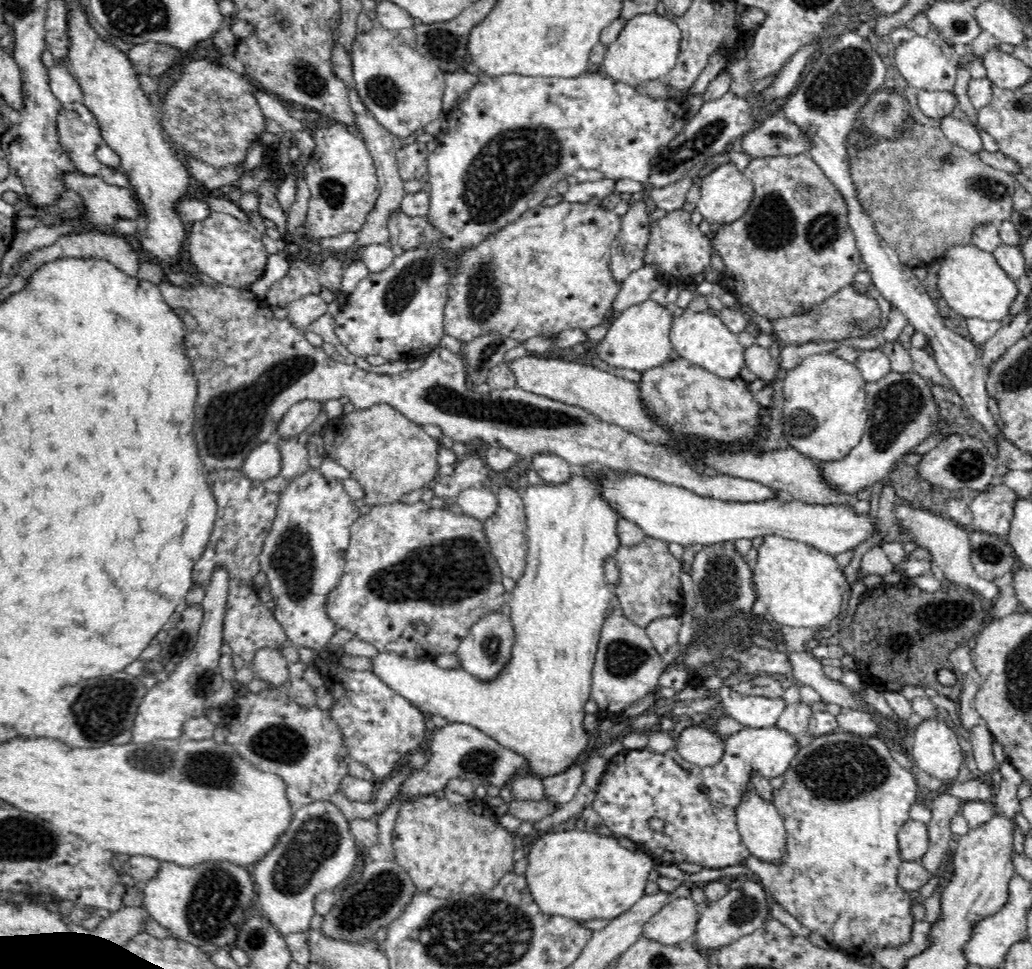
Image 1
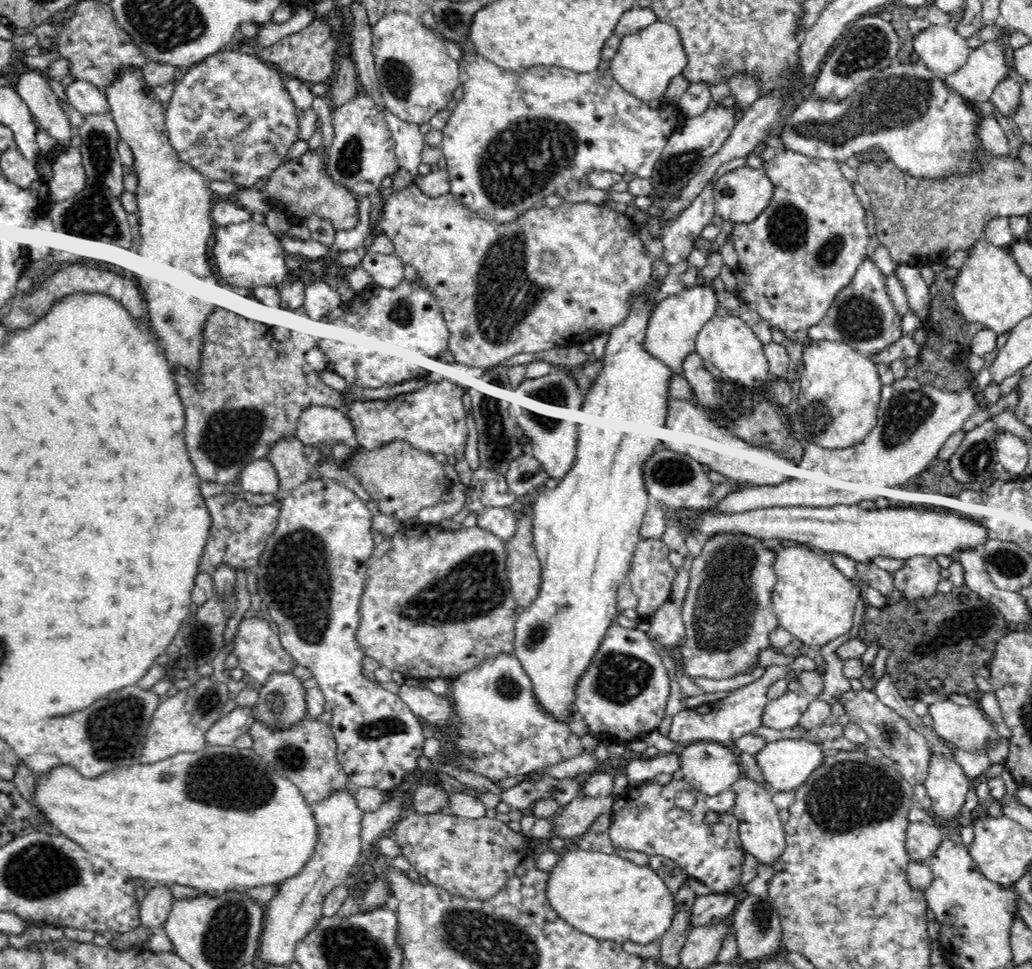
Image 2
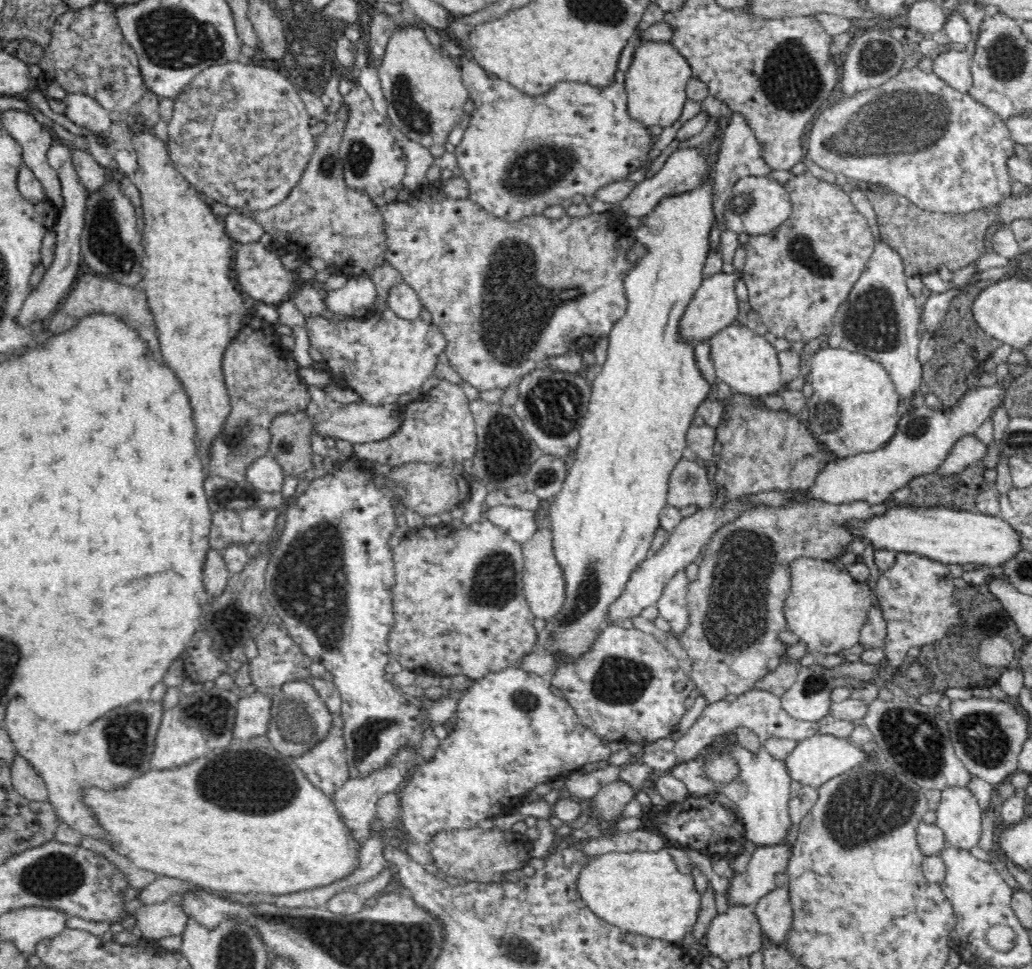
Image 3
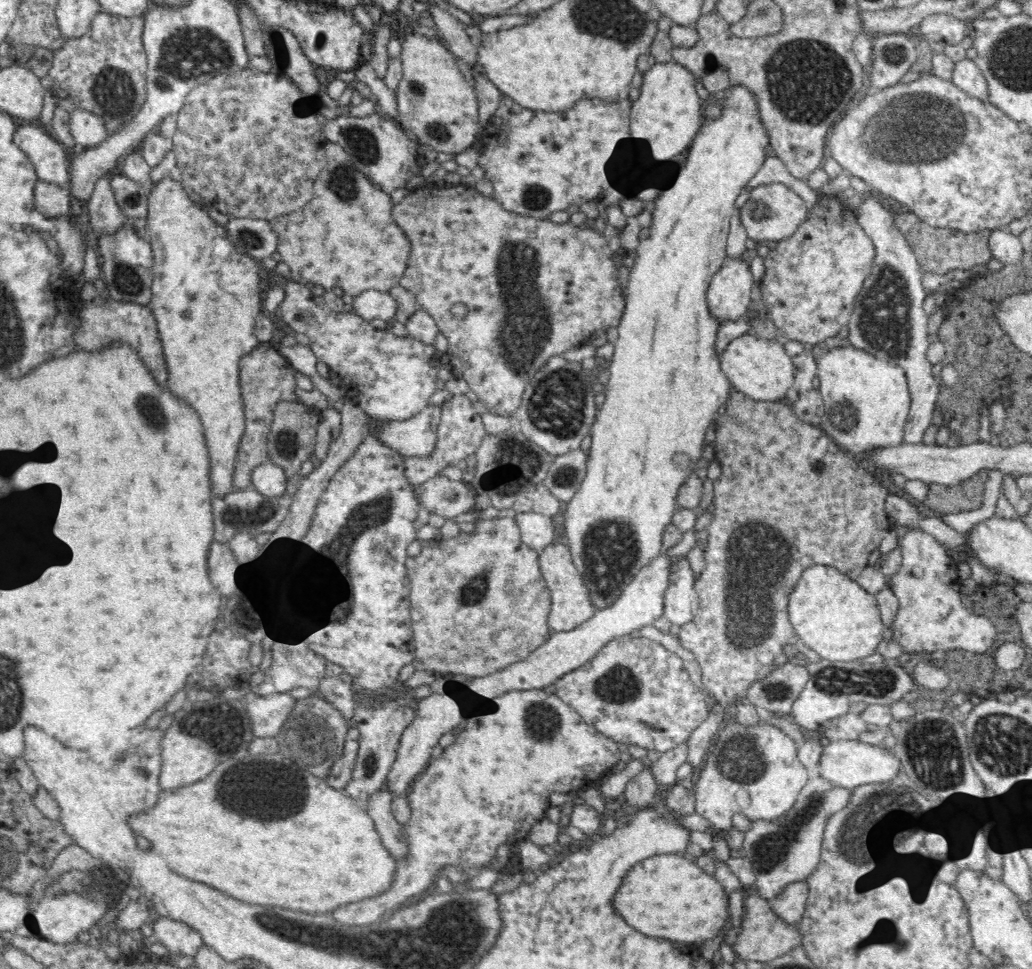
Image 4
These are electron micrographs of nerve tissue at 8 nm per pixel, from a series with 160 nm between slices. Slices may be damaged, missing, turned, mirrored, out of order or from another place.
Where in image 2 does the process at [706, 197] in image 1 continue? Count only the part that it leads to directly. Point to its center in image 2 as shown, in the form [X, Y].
[740, 197]

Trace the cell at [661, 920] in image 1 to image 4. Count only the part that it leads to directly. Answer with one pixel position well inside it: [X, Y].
[764, 937]

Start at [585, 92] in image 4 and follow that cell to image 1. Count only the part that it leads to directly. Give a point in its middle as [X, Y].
[550, 15]

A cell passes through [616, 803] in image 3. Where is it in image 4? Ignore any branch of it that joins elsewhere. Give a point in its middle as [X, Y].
[641, 791]

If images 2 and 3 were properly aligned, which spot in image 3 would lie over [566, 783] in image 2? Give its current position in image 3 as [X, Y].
[568, 775]

